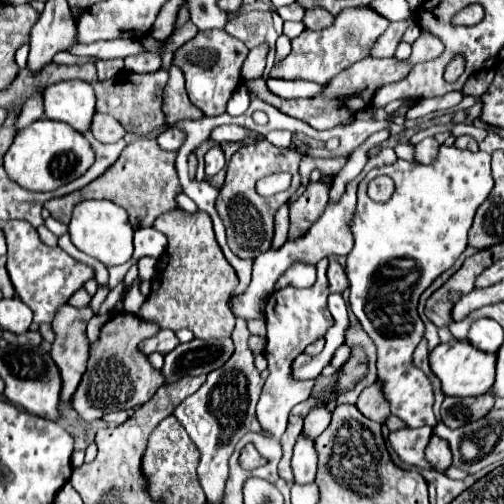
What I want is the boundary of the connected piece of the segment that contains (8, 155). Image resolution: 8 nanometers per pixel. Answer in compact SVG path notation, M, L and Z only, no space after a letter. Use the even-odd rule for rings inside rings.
M38 119L18 131L12 145L4 153L4 169L8 177L30 191L54 191L84 175L92 161L94 153L90 143L70 125L50 119Z

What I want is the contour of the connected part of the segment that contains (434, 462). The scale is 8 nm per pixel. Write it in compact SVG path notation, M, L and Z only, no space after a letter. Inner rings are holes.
M432 435L428 449L426 449L426 459L428 459L430 467L438 473L444 473L452 465L452 453L438 435Z

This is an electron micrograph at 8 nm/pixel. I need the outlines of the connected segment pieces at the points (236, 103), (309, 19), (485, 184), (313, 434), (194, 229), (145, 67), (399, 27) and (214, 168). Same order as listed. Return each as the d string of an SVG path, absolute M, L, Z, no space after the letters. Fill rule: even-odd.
M242 85L234 95L232 95L232 101L228 101L228 105L226 105L226 113L228 115L242 115L246 109L248 109L248 105L250 105L250 97L248 97L248 93L246 93L246 87Z
M320 7L308 9L304 15L304 25L308 29L316 29L316 31L328 27L332 21L334 21L334 15L330 15L326 9L320 9Z
M440 145L438 157L430 165L398 159L392 165L372 169L358 185L358 205L350 223L354 247L346 257L350 309L376 343L384 399L392 415L404 419L408 427L436 425L432 384L412 365L412 353L424 337L424 323L416 313L418 299L466 249L474 213L490 189L490 155L446 145ZM378 175L388 175L394 181L394 193L386 203L368 201L366 195L368 183Z
M314 407L310 411L310 415L306 417L306 421L304 421L304 431L302 433L308 439L316 439L324 431L324 427L328 425L328 421L330 421L328 407Z
M178 209L178 213L158 217L154 229L168 237L168 247L156 263L152 291L138 317L156 321L162 329L190 329L200 339L230 337L234 315L228 311L228 299L238 285L238 277L216 243L210 217L202 211L190 215Z
M150 51L130 55L124 59L124 63L126 63L126 71L132 71L132 73L154 73L162 67L160 55L150 53Z
M412 11L412 17L408 21L400 21L400 23L390 23L388 29L378 37L378 41L374 43L370 55L384 59L384 57L394 57L394 51L406 31L406 27L416 25L416 11Z
M216 145L216 147L212 147L212 149L206 153L204 161L206 161L206 175L208 175L208 177L216 175L216 173L226 165L224 153L222 153L222 149L220 149L218 145Z

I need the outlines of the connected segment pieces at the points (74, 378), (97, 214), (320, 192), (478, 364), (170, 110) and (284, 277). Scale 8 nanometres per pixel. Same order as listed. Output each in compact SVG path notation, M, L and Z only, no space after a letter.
M64 305L64 309L60 309L60 313L56 313L56 321L52 321L52 329L56 333L56 339L52 343L50 355L54 359L54 363L60 369L60 377L62 377L62 391L60 391L60 403L72 401L72 395L86 371L86 363L88 363L88 351L90 351L90 341L86 337L86 325L92 319L92 309L84 307L84 309L74 309L72 305Z
M96 199L80 201L74 207L74 213L72 213L72 219L68 225L68 233L70 233L72 243L80 251L98 259L106 267L122 265L122 263L132 259L132 249L134 249L132 247L132 237L134 237L132 225L128 221L126 211L112 201L96 201Z
M310 183L308 189L290 205L290 237L302 237L324 211L328 187L324 183Z
M468 341L440 343L436 349L430 351L430 369L440 379L444 395L476 397L490 391L494 385L494 365L496 365L494 353L484 353L480 349L474 349Z
M170 67L168 69L168 83L164 87L162 93L162 111L166 115L164 125L174 125L182 119L202 119L200 109L196 109L190 101L188 101L188 93L184 87L184 75L180 73L180 69Z
M294 261L276 281L274 289L284 289L284 287L310 287L312 285L312 265L304 261Z

